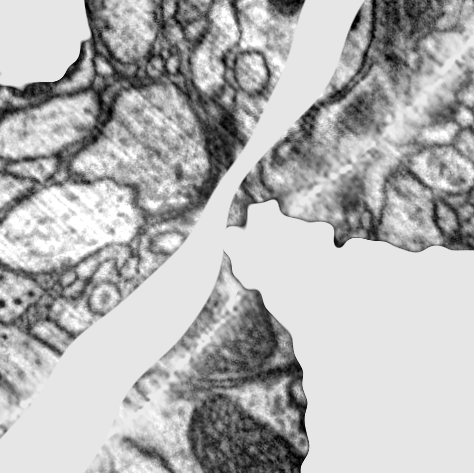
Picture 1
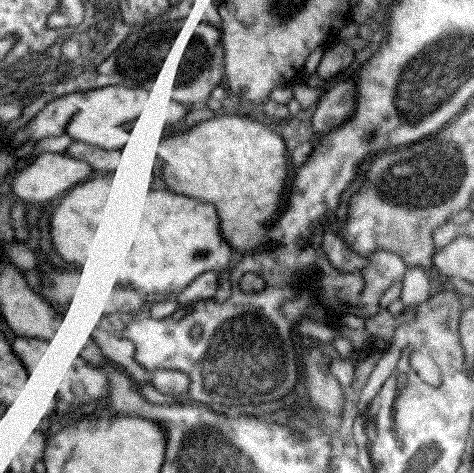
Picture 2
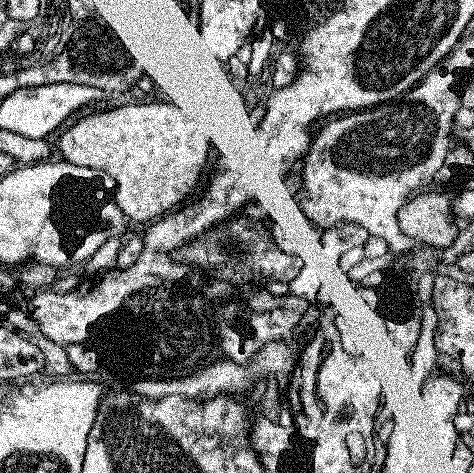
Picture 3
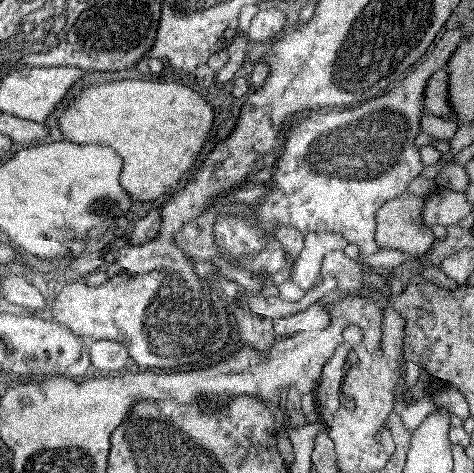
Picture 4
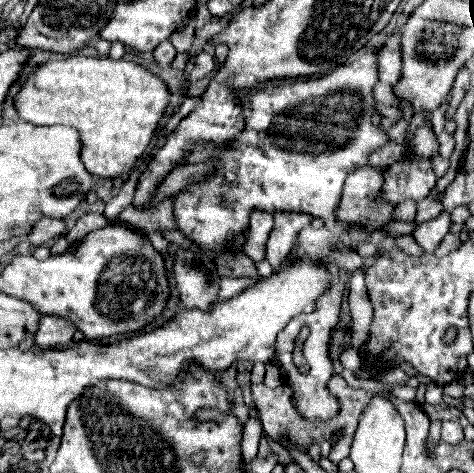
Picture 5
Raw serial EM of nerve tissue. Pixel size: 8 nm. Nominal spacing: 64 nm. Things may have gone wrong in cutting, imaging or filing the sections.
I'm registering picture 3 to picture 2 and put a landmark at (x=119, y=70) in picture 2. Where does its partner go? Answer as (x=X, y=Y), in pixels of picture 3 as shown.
(x=72, y=65)

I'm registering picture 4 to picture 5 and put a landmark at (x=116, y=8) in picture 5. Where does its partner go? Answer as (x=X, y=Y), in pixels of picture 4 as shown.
(x=155, y=29)

